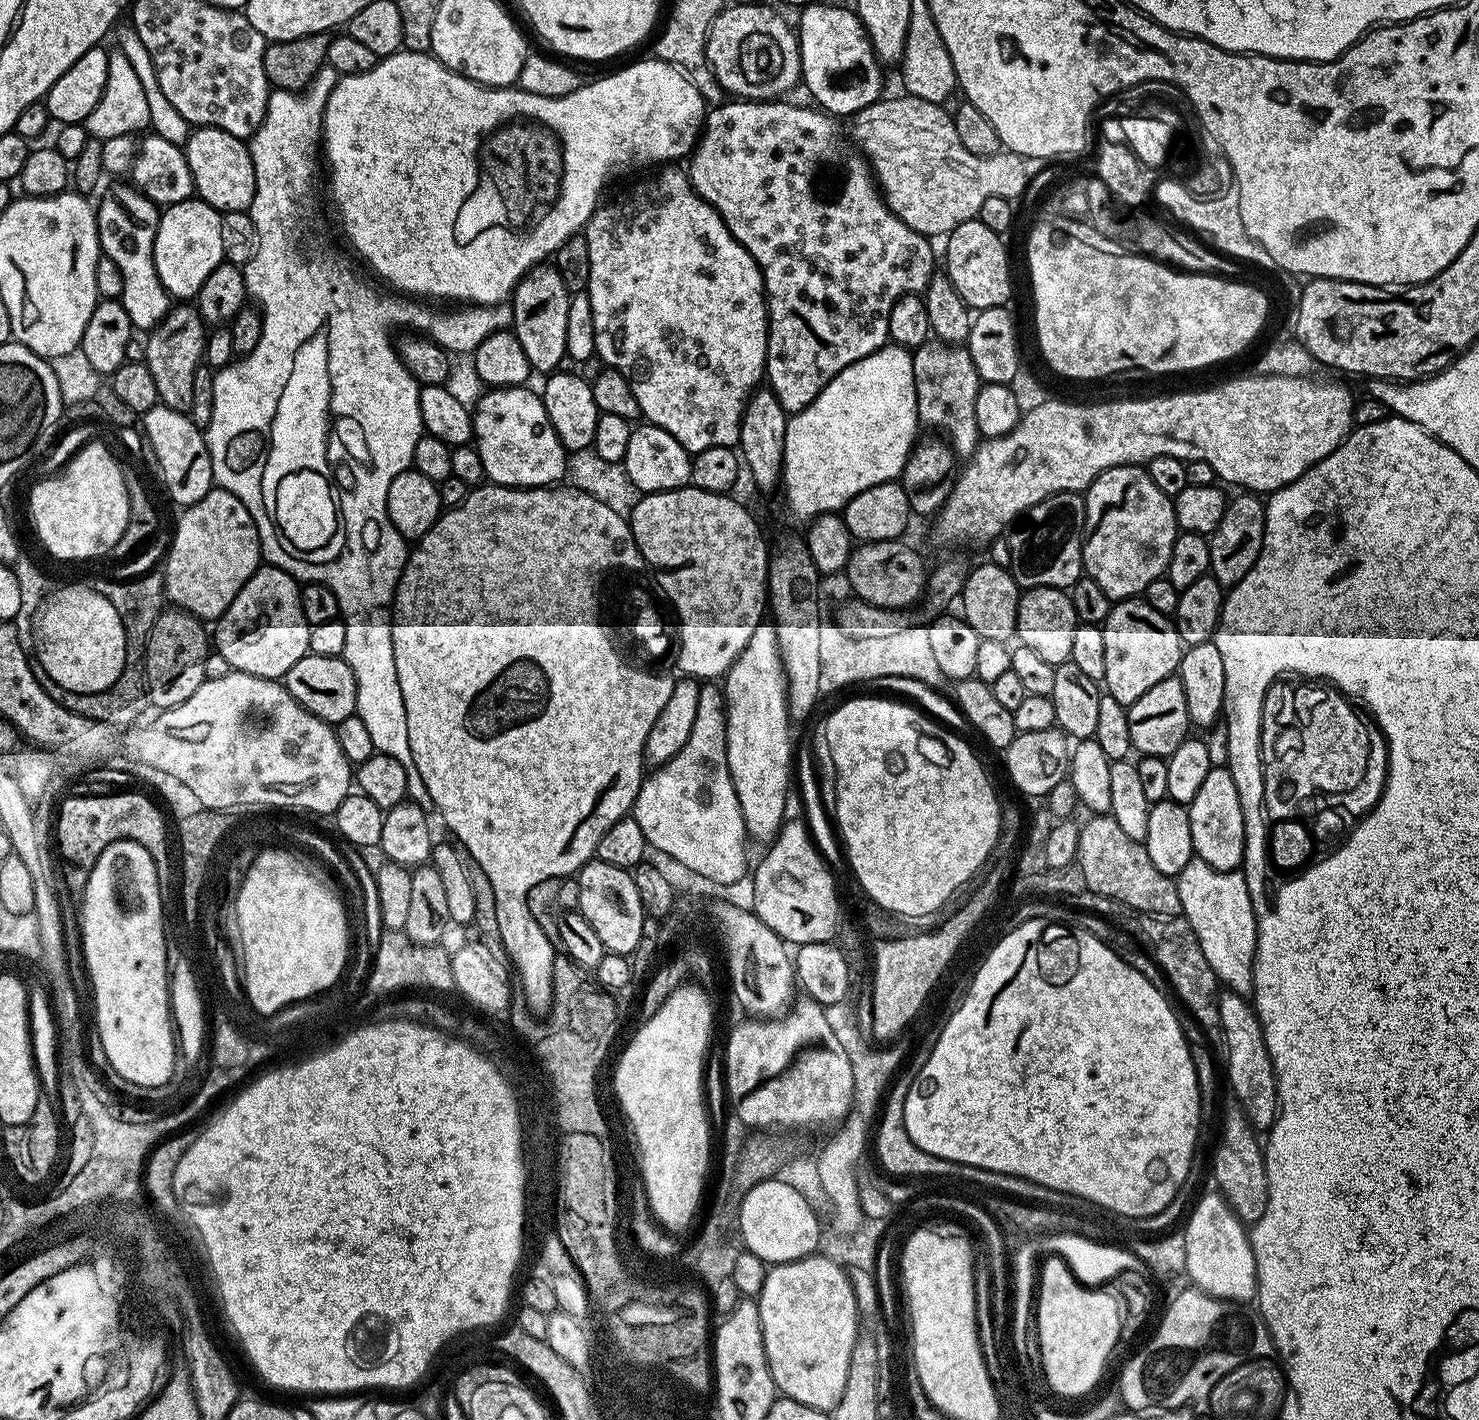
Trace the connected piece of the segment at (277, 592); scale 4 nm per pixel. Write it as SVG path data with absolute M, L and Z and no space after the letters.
M261 566L256 569L214 624L214 648L226 658L229 669L280 680L298 658L309 655L310 625L302 614L300 589L296 577L281 568Z

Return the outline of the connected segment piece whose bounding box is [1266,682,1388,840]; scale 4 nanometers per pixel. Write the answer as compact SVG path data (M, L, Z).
M1317 682L1316 700L1320 700L1320 696L1328 696L1328 704L1332 704L1332 728L1328 731L1332 735L1332 744L1320 744L1320 768L1312 768L1312 784L1284 784L1284 792L1276 792L1276 796L1266 797L1266 808L1276 808L1276 804L1280 804L1280 800L1284 800L1284 804L1288 804L1288 812L1280 812L1280 816L1308 816L1308 828L1315 834L1316 840L1332 840L1332 836L1336 836L1336 832L1340 832L1340 828L1355 828L1357 820L1363 820L1368 811L1379 802L1380 795L1384 793L1384 780L1388 776L1388 746L1384 742L1384 733L1367 715L1359 716L1356 713L1357 705L1336 686L1325 686L1323 683Z

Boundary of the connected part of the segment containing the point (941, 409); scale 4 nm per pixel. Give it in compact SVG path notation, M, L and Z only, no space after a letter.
M930 338L912 352L912 361L920 424L933 428L931 431L943 437L957 457L971 456L982 442L978 418L974 418L974 398L978 398L982 381L967 347Z

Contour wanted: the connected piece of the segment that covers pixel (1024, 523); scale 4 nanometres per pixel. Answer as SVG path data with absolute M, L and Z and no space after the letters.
M1059 492L1038 502L1019 517L1006 539L1010 546L1010 571L1021 589L1071 589L1072 583L1080 579L1084 563L1084 496L1079 492Z

